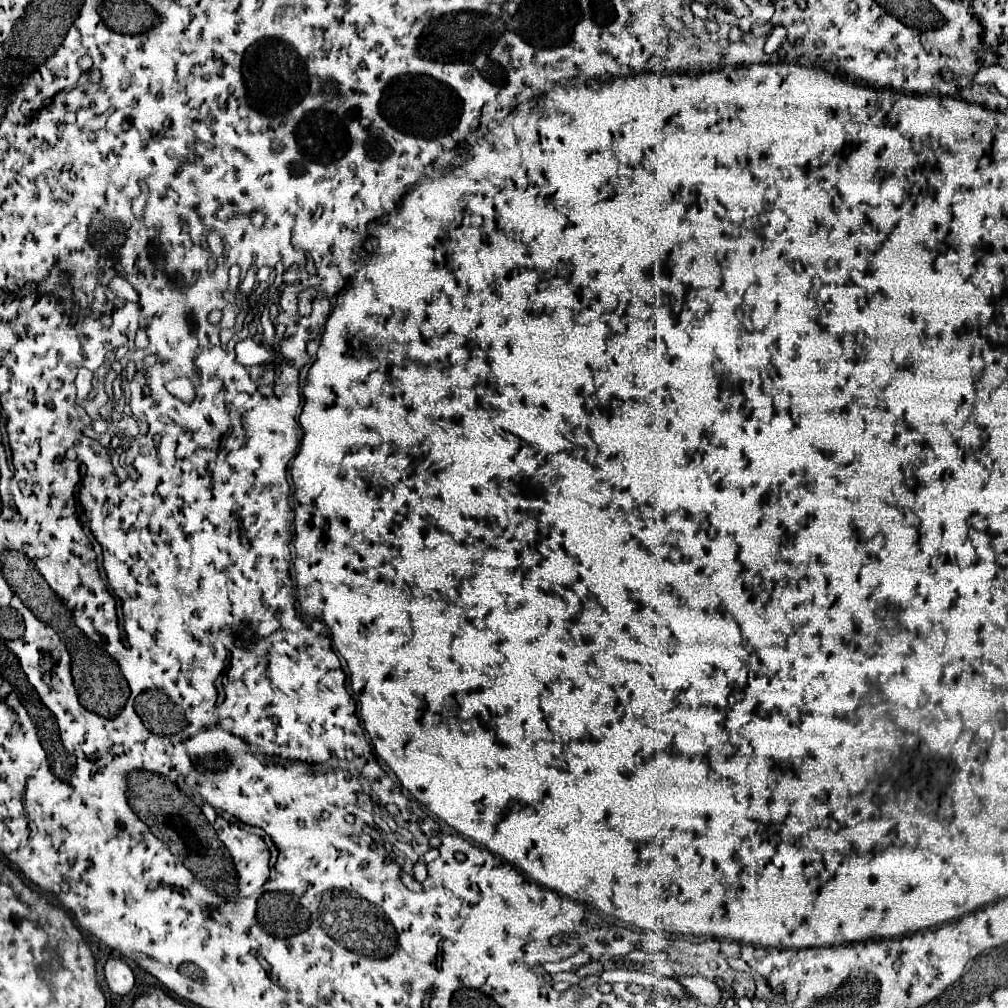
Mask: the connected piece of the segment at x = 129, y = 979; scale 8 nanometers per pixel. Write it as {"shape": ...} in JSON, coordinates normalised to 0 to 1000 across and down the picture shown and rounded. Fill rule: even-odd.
{"shape":[[[108,951],[104,955],[104,973],[106,973],[108,983],[110,985],[116,985],[120,989],[126,987],[132,981],[132,977],[134,977],[132,963],[120,951]]]}

